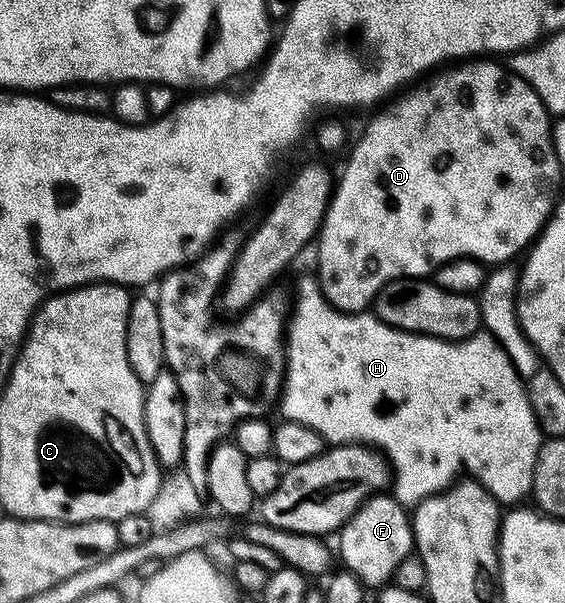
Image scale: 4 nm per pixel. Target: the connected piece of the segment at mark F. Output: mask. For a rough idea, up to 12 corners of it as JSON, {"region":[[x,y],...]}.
{"region":[[374,495],[339,530],[339,561],[384,586],[414,552],[406,506]]}

